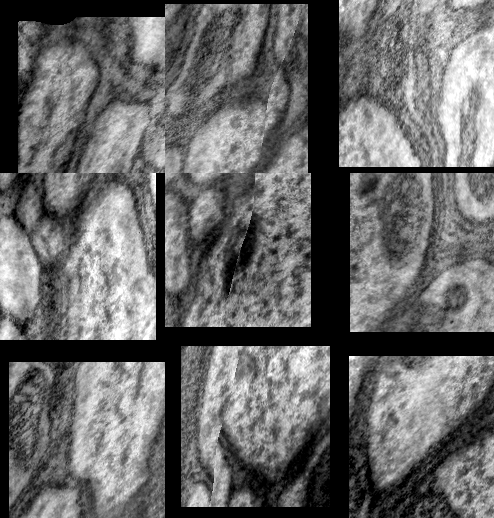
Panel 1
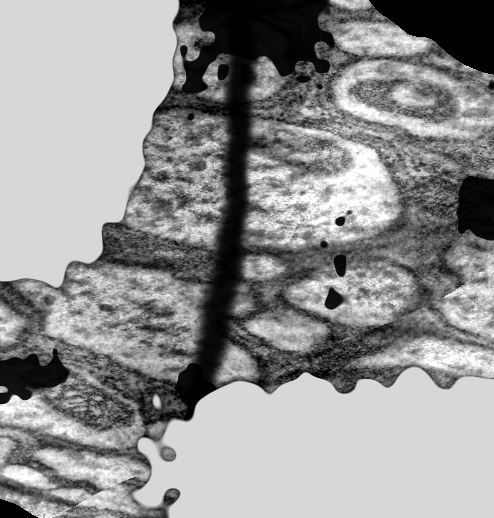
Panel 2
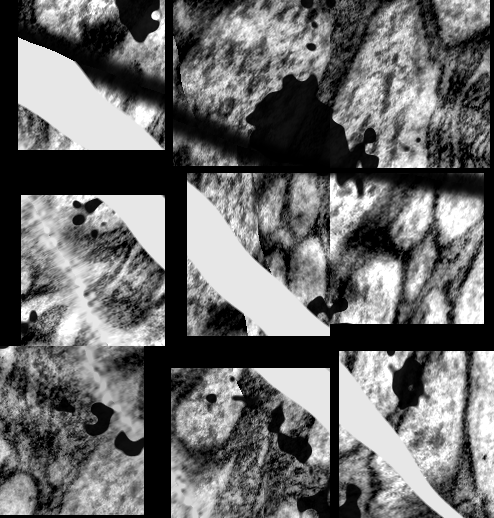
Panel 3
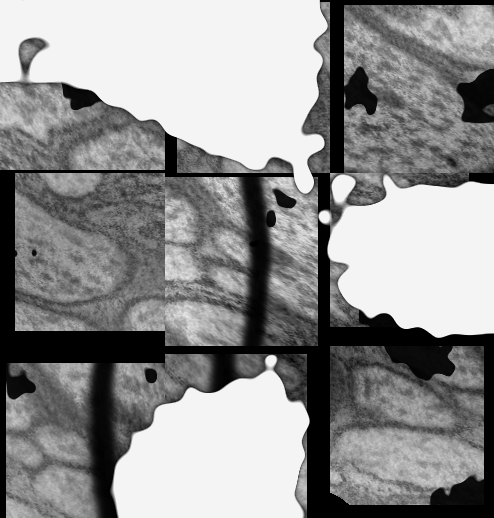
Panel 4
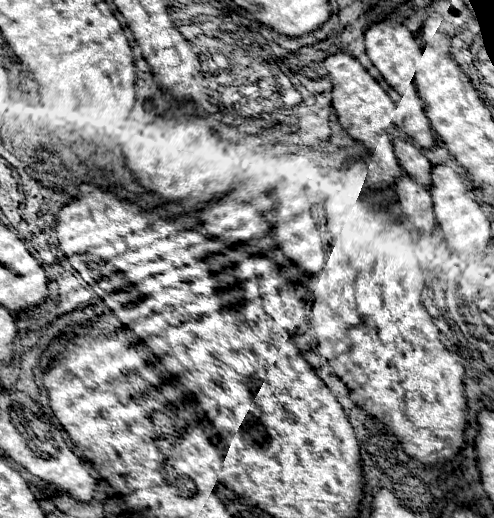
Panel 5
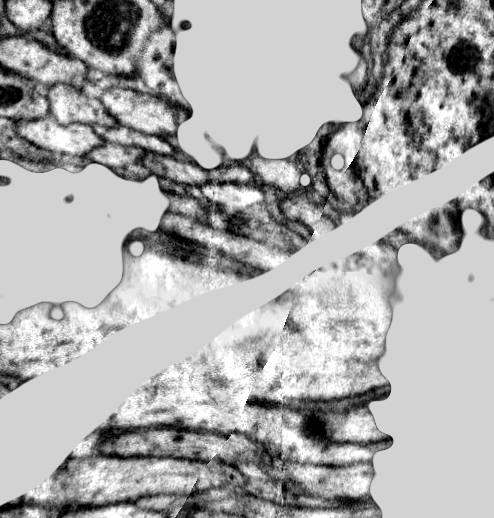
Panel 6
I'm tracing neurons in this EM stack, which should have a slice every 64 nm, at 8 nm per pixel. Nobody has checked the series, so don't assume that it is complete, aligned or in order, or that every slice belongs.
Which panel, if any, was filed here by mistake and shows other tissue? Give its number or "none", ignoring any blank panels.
6

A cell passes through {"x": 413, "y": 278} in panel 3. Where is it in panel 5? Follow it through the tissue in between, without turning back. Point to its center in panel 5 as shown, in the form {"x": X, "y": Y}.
{"x": 409, "y": 158}

